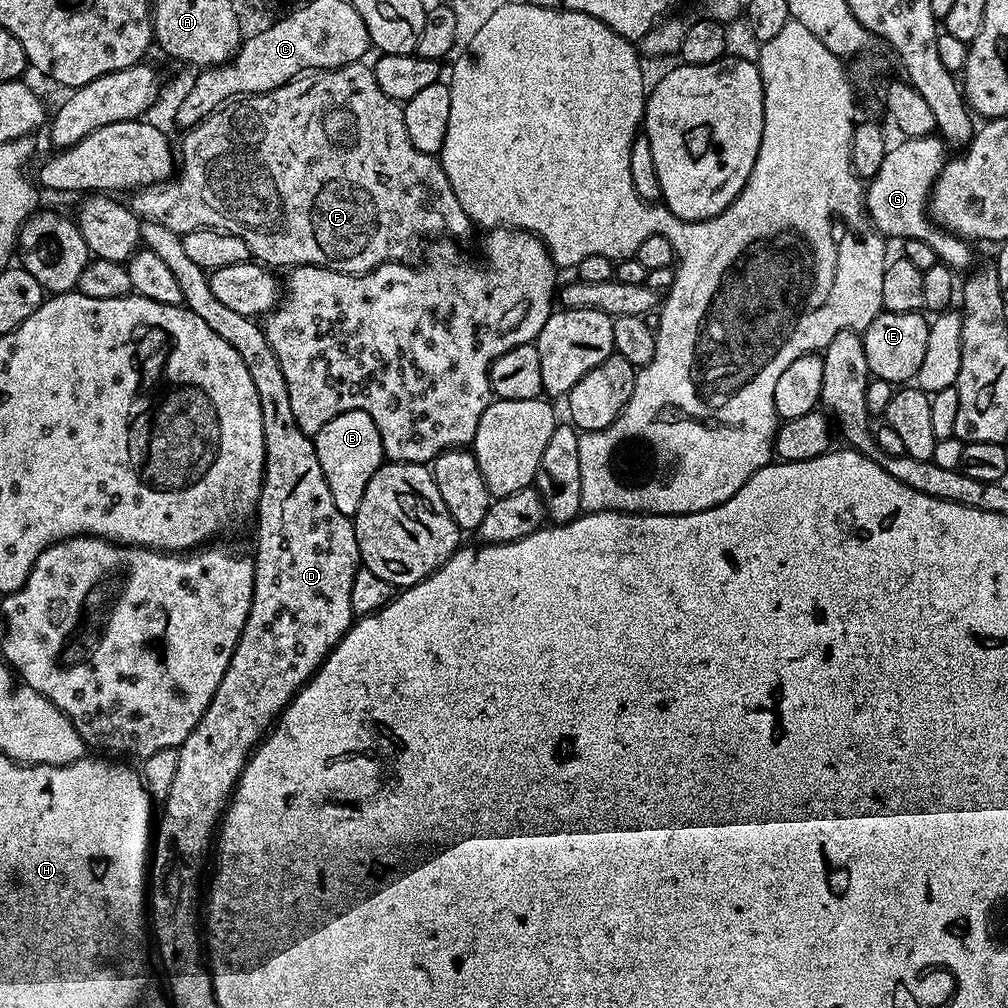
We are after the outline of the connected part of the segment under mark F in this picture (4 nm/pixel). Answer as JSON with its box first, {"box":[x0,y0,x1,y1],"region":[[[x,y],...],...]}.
{"box":[130,62,474,274],"region":[[[364,62],[347,64],[341,68],[313,70],[269,92],[259,92],[256,96],[237,96],[215,108],[206,119],[187,129],[183,135],[184,141],[178,144],[178,171],[162,184],[139,189],[133,195],[136,197],[130,200],[132,211],[141,221],[160,222],[162,226],[181,234],[199,228],[229,232],[231,236],[242,238],[249,253],[264,266],[316,264],[335,272],[359,274],[369,272],[380,264],[403,261],[407,257],[404,255],[408,252],[408,240],[415,236],[464,236],[474,228],[450,186],[450,178],[446,178],[443,164],[436,156],[418,150],[414,142],[410,142],[410,134],[406,134],[403,107],[384,93],[371,67]]]}

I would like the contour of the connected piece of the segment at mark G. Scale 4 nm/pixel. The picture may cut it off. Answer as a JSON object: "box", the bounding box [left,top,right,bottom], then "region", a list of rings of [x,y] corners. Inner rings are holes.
{"box":[866,134,973,270],"region":[[[933,134],[922,138],[907,138],[893,143],[888,149],[886,158],[882,162],[882,170],[874,174],[872,180],[866,184],[866,207],[868,219],[877,232],[885,238],[897,236],[900,242],[906,240],[921,240],[926,246],[934,249],[937,261],[948,265],[953,270],[968,270],[973,267],[972,248],[969,241],[959,237],[955,232],[932,223],[928,215],[928,197],[932,194],[932,187],[940,171],[946,163],[946,145],[939,135]]]}

